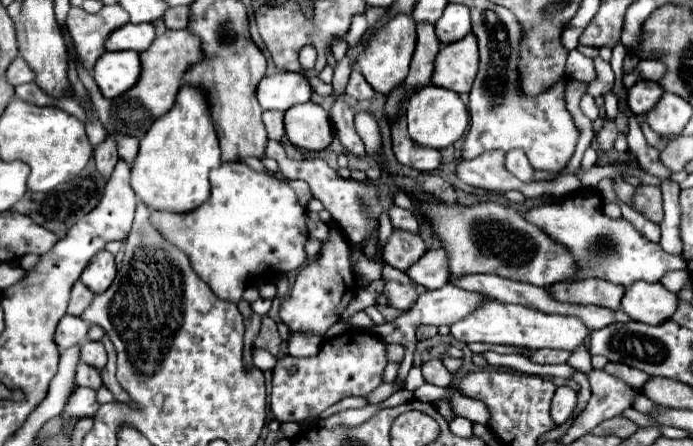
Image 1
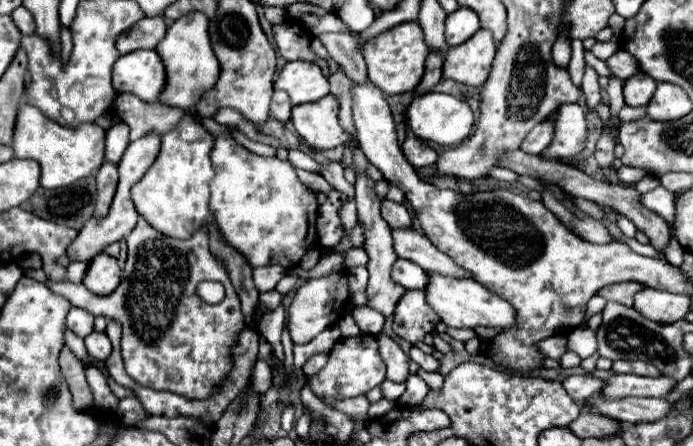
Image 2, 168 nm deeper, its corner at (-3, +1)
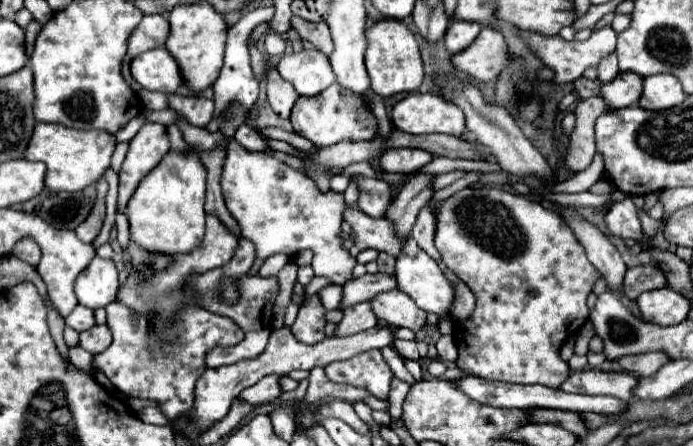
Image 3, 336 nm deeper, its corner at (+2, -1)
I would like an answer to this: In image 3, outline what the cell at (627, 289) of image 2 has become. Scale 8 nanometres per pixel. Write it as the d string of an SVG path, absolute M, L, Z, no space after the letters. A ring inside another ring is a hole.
M635 266L635 268L627 270L623 286L619 290L615 290L615 292L635 300L641 292L655 290L655 288L661 288L665 284L667 284L665 276L657 266Z

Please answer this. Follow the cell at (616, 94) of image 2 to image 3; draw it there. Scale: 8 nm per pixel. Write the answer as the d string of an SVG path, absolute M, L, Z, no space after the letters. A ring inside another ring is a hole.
M611 54L607 60L603 60L603 64L599 64L599 80L603 84L611 82L617 74L619 74L619 68L617 68L617 60L615 60L615 54Z

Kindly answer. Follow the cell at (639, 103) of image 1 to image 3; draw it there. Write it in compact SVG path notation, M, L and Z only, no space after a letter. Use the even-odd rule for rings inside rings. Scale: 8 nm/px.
M619 72L619 76L611 84L601 86L603 100L613 104L613 108L627 108L639 102L643 92L643 78L635 76L635 72Z

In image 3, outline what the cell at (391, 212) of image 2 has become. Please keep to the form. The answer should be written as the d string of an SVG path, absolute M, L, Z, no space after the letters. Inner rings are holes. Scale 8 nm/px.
M355 174L351 178L359 180L361 196L359 196L359 210L363 210L371 218L385 218L387 208L391 204L391 188L387 182L379 178L367 178L361 174Z

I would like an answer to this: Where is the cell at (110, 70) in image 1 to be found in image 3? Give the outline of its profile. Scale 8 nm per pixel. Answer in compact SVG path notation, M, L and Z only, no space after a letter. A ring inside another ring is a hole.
M155 48L139 54L131 62L131 76L145 90L163 92L163 94L173 94L183 84L177 64L165 48Z

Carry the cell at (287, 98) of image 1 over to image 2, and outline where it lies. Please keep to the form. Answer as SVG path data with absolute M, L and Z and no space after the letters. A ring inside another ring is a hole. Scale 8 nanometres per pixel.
M296 60L286 62L274 82L274 88L286 90L292 98L292 104L306 104L324 98L330 92L330 82L318 64Z

